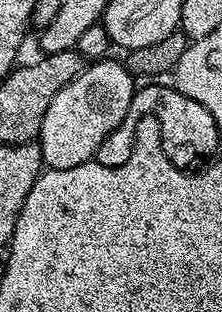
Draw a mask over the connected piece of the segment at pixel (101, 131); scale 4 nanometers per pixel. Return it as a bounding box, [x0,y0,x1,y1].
[36,61,136,170]

